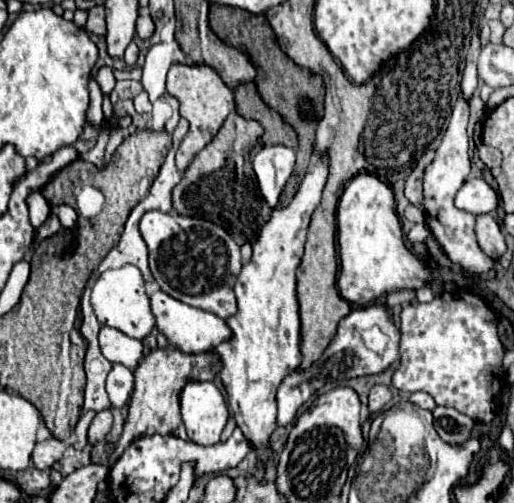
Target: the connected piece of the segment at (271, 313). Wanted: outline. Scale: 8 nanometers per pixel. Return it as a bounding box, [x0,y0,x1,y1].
[217,153,329,471]

